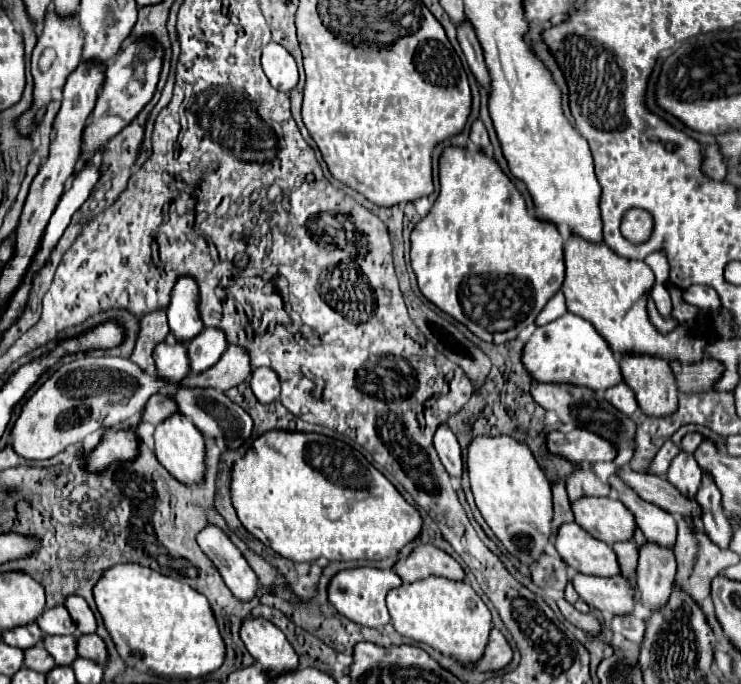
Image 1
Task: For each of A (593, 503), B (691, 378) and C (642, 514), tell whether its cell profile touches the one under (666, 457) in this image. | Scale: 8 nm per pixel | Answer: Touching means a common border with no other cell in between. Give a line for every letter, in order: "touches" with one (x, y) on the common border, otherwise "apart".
A: apart
B: apart
C: apart

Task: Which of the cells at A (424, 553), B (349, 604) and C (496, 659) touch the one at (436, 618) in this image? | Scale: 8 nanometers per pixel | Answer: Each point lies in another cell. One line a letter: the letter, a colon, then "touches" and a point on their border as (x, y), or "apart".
A: touches (435, 576)
B: touches (386, 597)
C: touches (485, 648)

